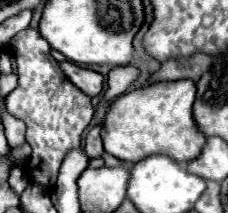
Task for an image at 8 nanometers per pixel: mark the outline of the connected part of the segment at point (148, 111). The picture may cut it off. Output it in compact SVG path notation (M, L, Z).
M190 79L182 81L162 81L144 85L126 95L120 95L108 109L102 129L102 141L106 153L116 159L134 165L148 155L162 153L178 163L188 163L196 159L204 145L206 137L196 125L192 105L196 99L196 83Z

